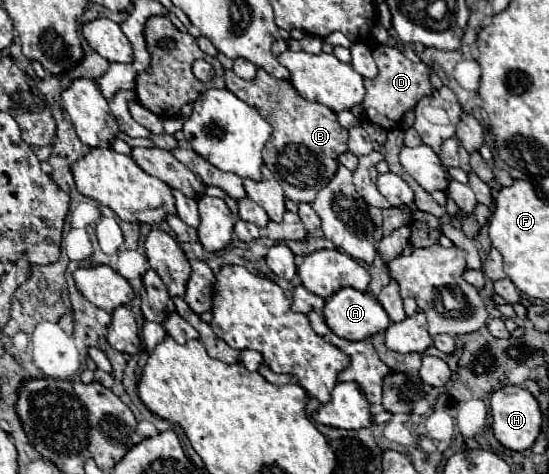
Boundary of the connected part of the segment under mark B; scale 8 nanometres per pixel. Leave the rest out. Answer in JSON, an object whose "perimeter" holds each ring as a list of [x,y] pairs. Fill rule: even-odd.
{"perimeter":[[[262,68],[252,82],[238,78],[232,70],[226,70],[224,78],[230,92],[256,108],[260,116],[272,124],[274,132],[264,146],[264,164],[274,178],[278,178],[284,196],[296,204],[312,202],[318,190],[326,188],[330,178],[334,178],[338,170],[338,156],[348,150],[348,130],[338,124],[336,112],[324,104],[304,100],[294,86],[290,86],[290,82],[276,80]]]}

